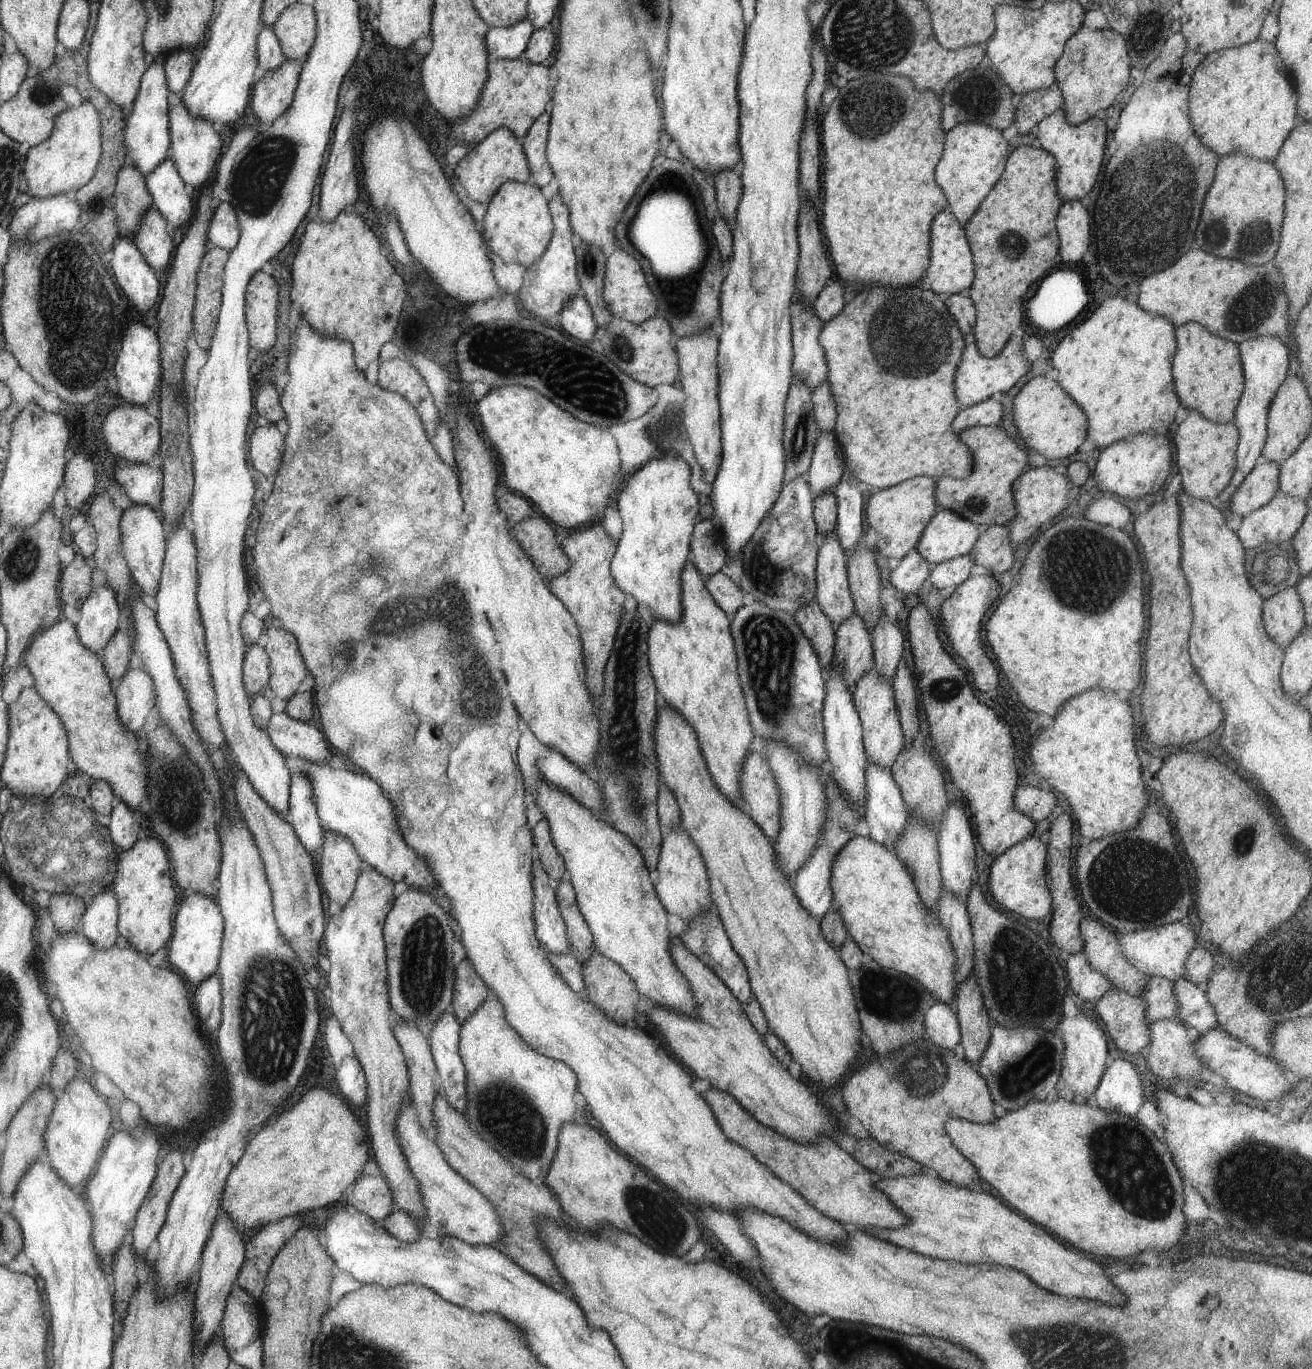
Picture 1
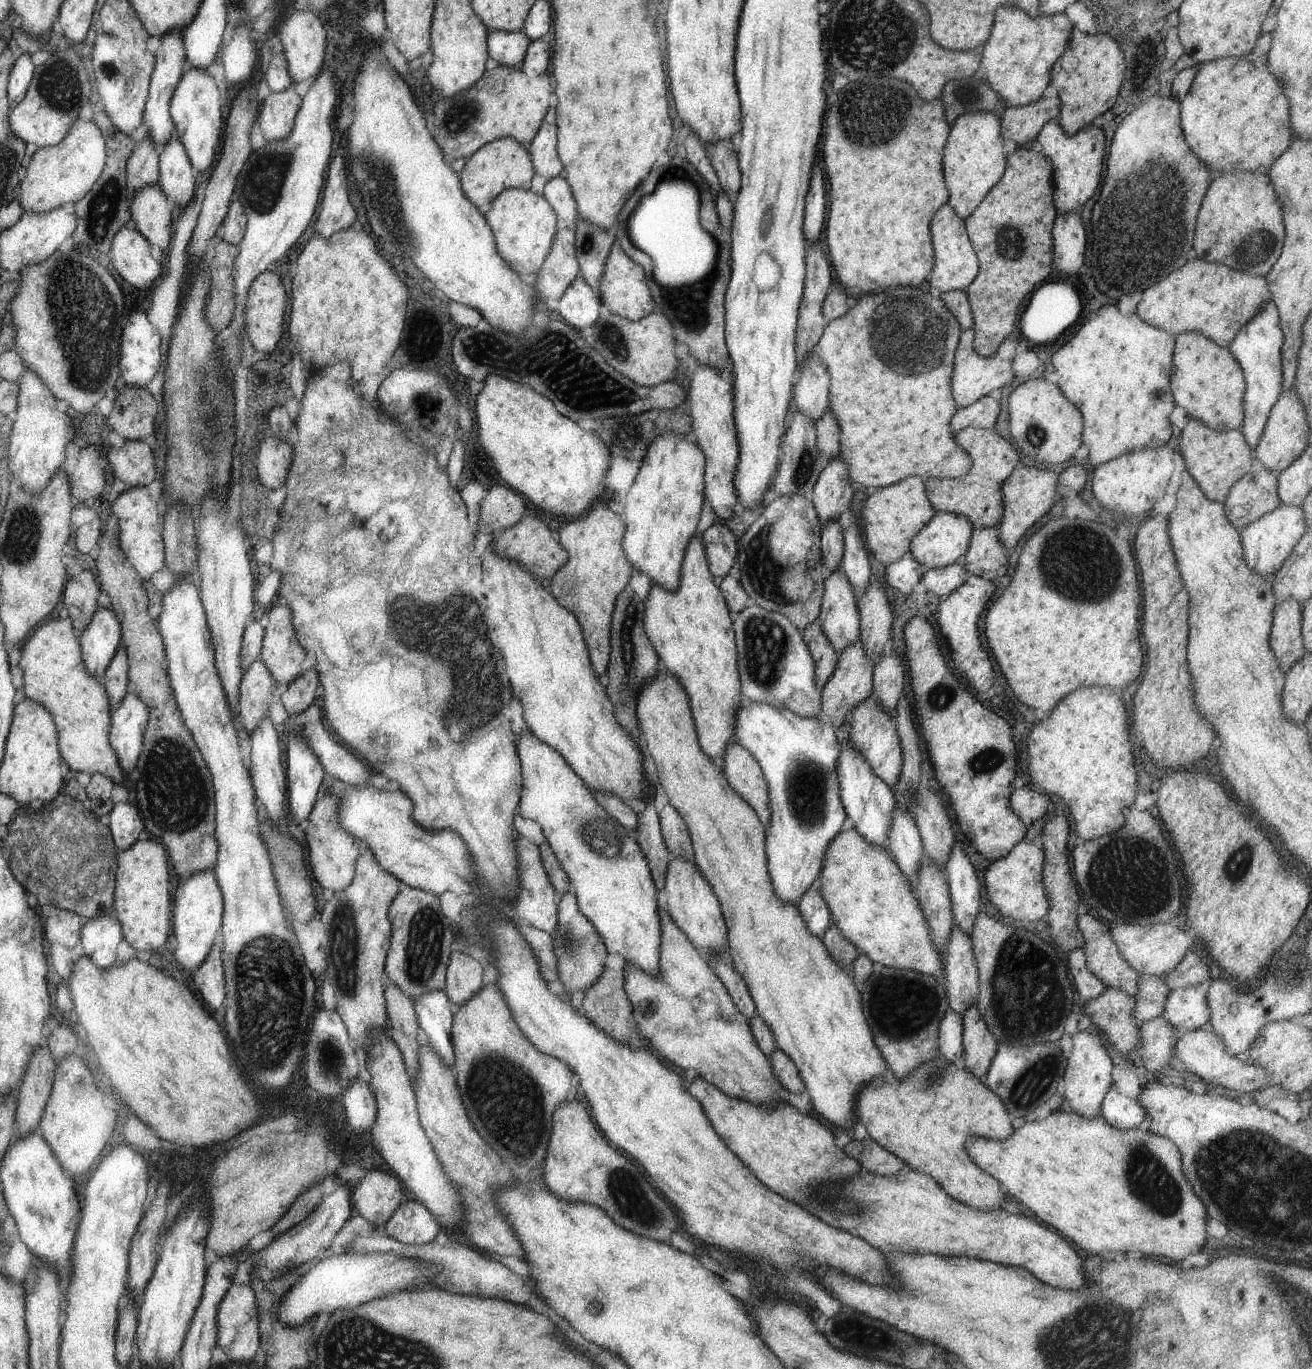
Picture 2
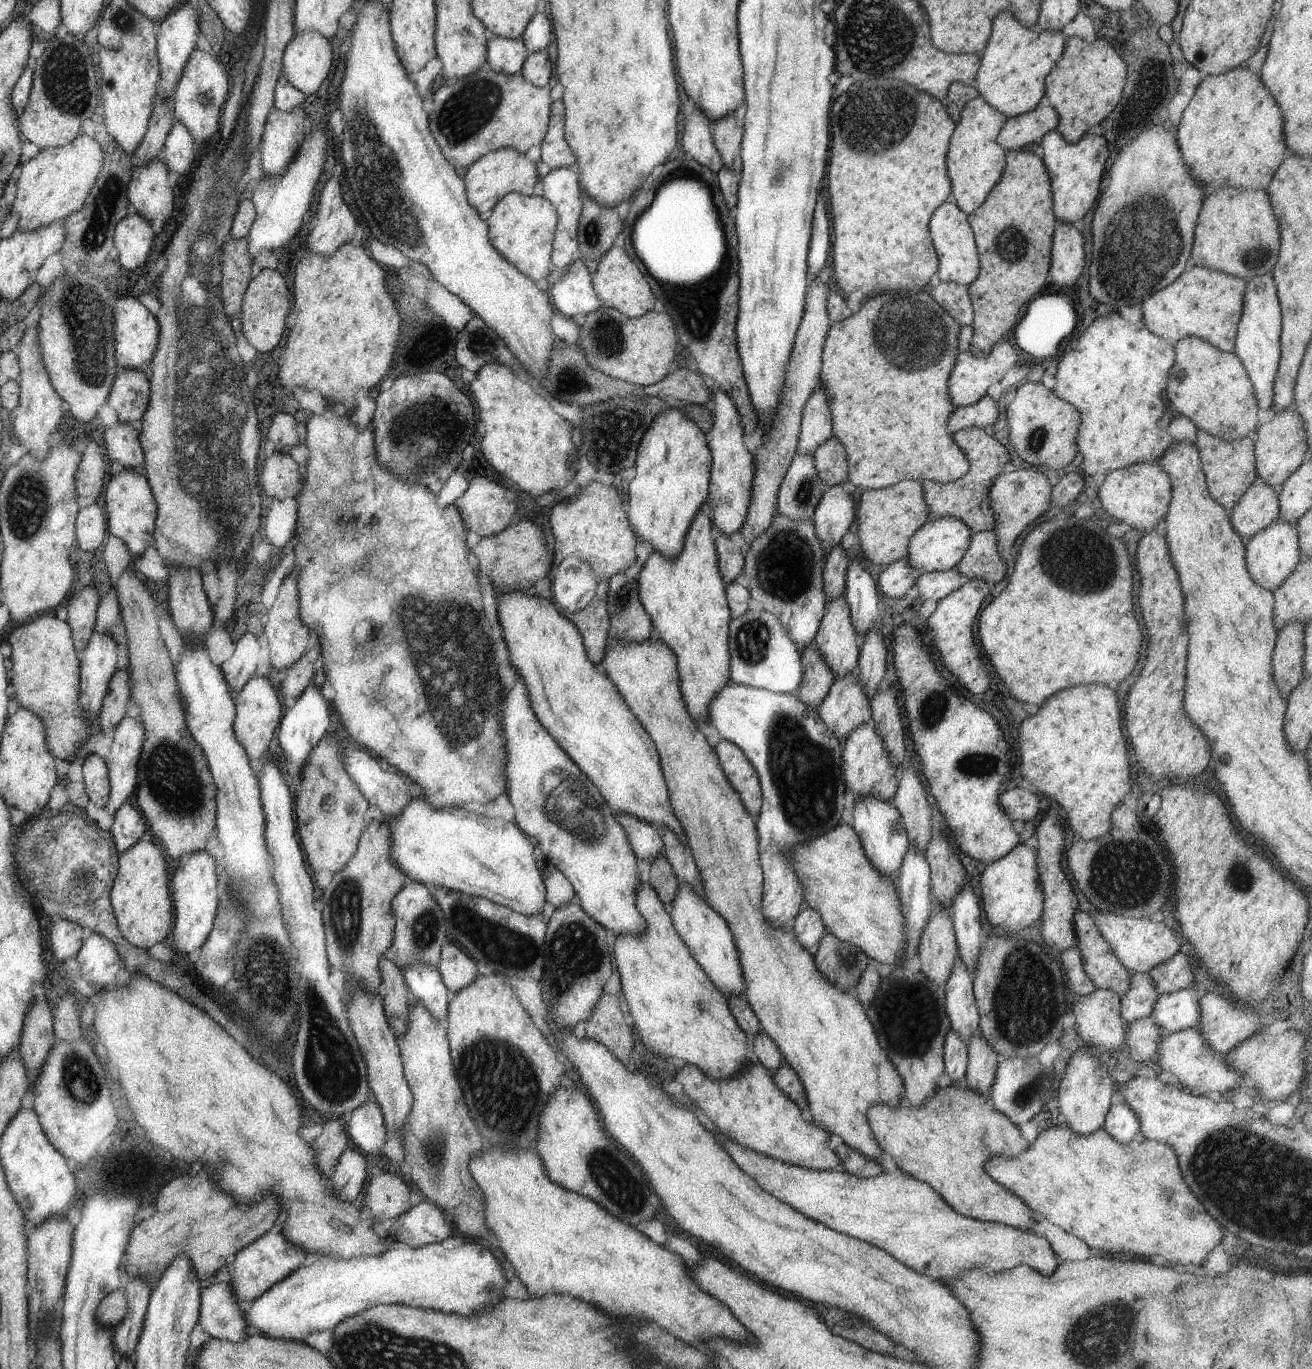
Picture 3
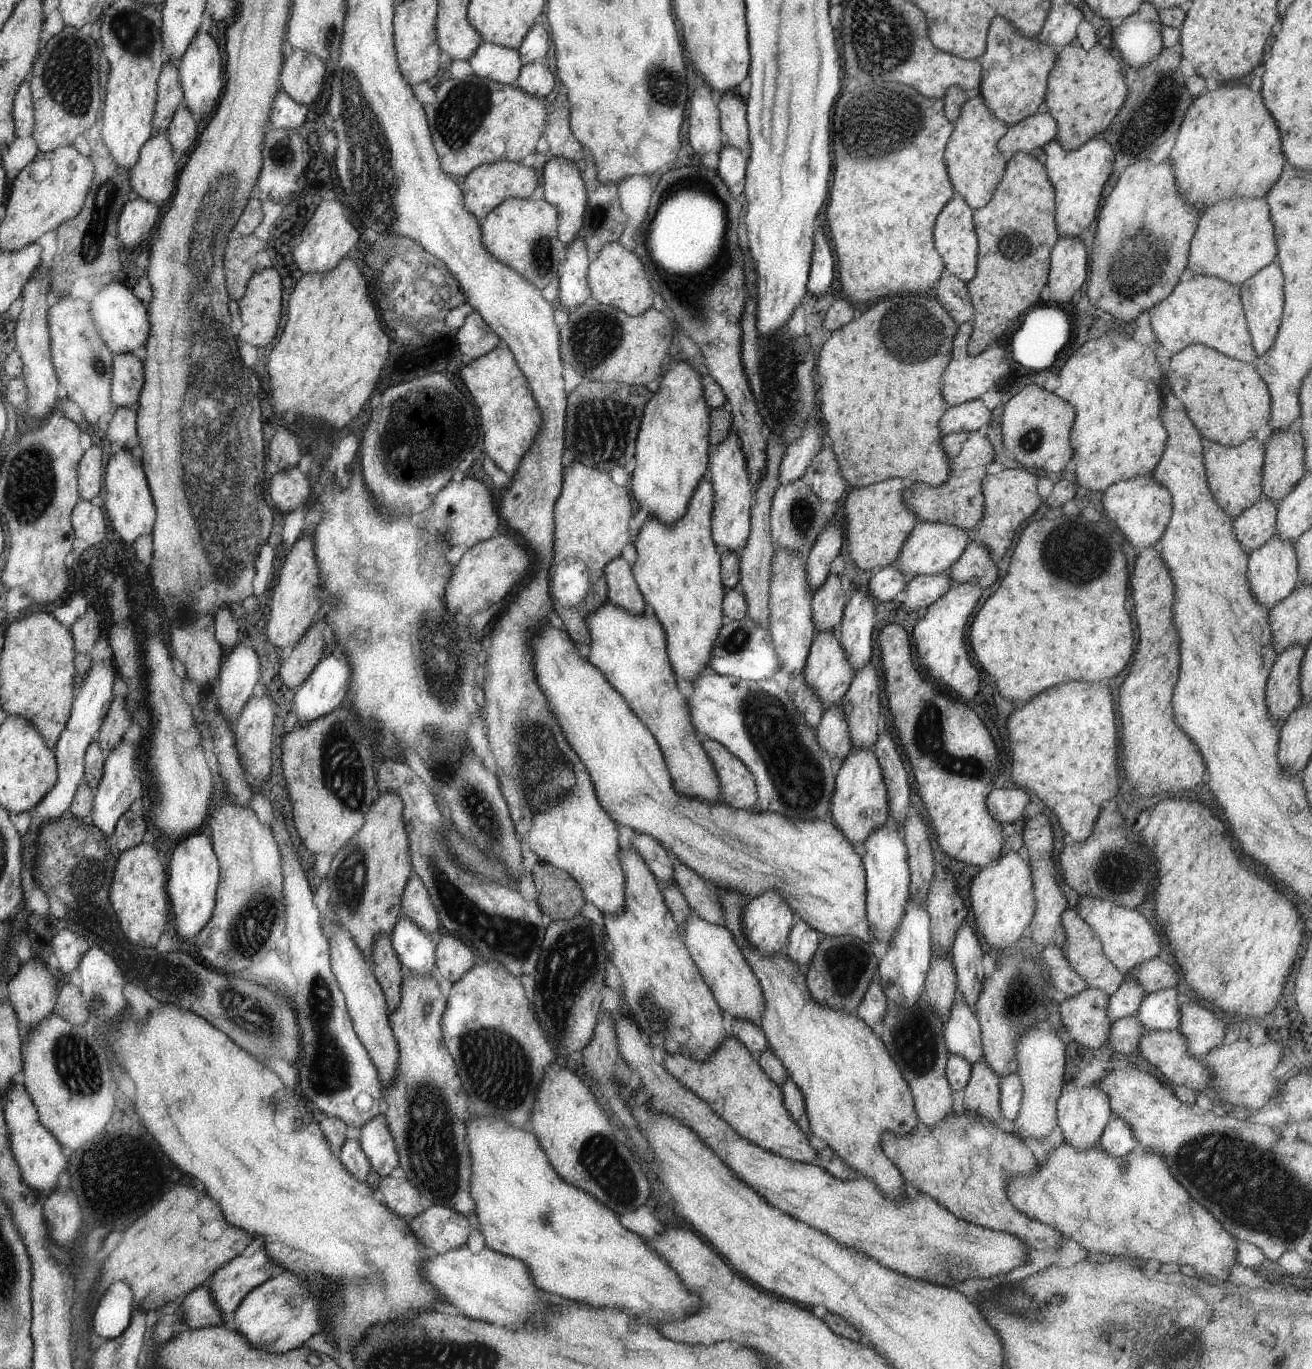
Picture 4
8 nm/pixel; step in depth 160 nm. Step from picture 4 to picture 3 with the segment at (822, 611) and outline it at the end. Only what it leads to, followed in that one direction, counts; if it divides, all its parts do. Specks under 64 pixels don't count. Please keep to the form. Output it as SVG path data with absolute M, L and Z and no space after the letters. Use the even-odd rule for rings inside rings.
M840 544L830 548L830 552L825 554L823 582L827 600L834 600L838 596L843 597L845 595L845 577L848 566L849 559Z

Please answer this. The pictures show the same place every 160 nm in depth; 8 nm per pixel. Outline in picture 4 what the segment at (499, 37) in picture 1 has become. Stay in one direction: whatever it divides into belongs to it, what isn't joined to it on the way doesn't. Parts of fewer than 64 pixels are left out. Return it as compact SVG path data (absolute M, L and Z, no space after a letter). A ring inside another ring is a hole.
M492 42L482 44L468 62L475 76L497 81L498 84L515 85L524 68L523 58L517 49L504 48Z

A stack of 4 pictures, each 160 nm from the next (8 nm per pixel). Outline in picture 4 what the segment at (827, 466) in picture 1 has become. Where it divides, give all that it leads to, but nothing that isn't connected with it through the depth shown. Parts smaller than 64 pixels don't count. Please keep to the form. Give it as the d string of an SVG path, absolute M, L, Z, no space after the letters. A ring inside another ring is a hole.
M830 520L814 540L814 545L807 555L808 564L806 564L806 570L808 570L806 578L813 592L826 582L831 572L832 562L841 554L842 544L844 544L843 530L838 522Z

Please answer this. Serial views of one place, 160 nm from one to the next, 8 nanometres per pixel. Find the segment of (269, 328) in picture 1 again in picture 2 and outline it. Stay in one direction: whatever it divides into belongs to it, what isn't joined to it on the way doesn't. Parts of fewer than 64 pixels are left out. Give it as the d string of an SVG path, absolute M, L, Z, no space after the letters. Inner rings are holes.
M271 269L261 272L256 282L249 288L249 300L246 302L245 320L246 336L252 346L262 352L274 352L276 344L284 334L284 314L288 306L288 296L284 290L282 280Z

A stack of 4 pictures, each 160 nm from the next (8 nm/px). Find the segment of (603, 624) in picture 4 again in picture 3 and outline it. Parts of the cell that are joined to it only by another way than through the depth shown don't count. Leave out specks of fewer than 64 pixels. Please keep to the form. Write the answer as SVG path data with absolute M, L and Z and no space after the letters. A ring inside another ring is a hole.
M624 572L614 574L609 581L607 610L610 622L610 640L601 666L607 671L607 678L623 697L630 712L655 744L659 754L669 800L677 820L680 822L688 846L695 857L703 880L706 902L726 920L732 932L738 952L742 976L743 996L750 1004L763 1032L778 1046L783 1061L790 1064L802 1082L812 1121L831 1134L837 1134L850 1148L862 1152L866 1158L879 1162L882 1158L872 1130L868 1124L868 1110L872 1104L900 1103L902 1078L878 1044L878 1036L866 1016L863 1005L853 993L836 990L834 984L826 982L816 962L810 956L792 929L772 926L762 916L764 876L760 865L759 839L756 822L742 804L738 792L729 784L722 771L716 752L710 747L702 732L688 713L682 692L680 676L674 652L655 637L650 616L642 607L638 595L638 584Z

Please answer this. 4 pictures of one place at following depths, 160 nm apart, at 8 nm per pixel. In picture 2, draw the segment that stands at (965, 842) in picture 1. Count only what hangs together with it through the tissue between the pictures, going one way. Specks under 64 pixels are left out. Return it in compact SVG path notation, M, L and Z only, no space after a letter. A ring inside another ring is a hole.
M956 842L945 864L944 872L949 886L951 907L955 926L970 936L974 923L980 914L980 880L974 866L962 851L962 844Z

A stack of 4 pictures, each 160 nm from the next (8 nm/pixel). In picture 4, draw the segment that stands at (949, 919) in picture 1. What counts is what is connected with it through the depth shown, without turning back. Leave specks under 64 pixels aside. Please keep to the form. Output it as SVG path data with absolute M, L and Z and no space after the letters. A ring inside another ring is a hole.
M956 994L949 1018L944 1025L945 1046L949 1053L964 1056L970 1065L980 1060L983 1054L981 1029L975 1008L966 1004L962 994Z

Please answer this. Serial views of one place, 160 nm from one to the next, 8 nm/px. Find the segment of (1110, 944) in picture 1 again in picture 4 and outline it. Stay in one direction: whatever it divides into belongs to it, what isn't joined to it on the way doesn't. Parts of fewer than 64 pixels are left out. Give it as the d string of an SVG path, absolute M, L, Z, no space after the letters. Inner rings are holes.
M1067 909L1062 914L1062 925L1066 932L1066 942L1060 948L1064 950L1064 956L1066 960L1069 960L1070 967L1086 982L1087 987L1102 990L1108 995L1114 994L1120 988L1125 975L1106 958L1096 932L1082 920L1075 910Z

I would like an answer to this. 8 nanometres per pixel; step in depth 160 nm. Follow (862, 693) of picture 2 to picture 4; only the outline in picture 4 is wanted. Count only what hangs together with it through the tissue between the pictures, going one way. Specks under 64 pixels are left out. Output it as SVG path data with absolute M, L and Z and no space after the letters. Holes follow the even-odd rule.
M839 704L824 710L820 724L816 728L816 736L820 748L828 752L828 756L844 761L844 758L850 754L853 748L852 736Z

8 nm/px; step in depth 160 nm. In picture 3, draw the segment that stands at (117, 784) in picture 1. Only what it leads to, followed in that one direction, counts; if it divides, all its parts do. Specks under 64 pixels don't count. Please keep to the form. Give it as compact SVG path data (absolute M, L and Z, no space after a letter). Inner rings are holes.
M53 614L40 616L28 624L18 625L6 642L12 647L11 668L13 669L13 684L15 703L21 708L28 708L45 722L47 729L46 741L49 742L49 752L60 760L77 760L80 750L100 735L98 720L94 720L81 704L80 688L78 688L78 658L72 644L72 626L68 621L60 620ZM89 754L84 760L82 772L90 802L96 804L98 808L104 808L110 796L110 782L105 760L96 754Z

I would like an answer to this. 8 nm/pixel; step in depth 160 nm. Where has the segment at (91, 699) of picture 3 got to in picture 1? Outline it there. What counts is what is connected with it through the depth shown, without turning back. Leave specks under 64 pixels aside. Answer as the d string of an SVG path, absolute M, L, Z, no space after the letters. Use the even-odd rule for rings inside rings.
M110 587L93 588L81 604L80 621L77 624L81 643L101 656L110 639L117 634L120 624L120 602Z

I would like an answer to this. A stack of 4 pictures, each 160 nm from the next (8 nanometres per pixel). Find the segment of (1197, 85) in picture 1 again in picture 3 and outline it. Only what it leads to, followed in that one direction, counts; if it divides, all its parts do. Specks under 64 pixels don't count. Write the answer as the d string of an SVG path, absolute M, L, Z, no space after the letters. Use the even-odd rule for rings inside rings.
M1245 65L1228 70L1225 74L1205 76L1196 88L1190 104L1184 110L1176 140L1178 149L1190 168L1192 176L1196 176L1202 184L1204 195L1210 195L1218 188L1244 188L1247 190L1265 190L1274 178L1274 172L1280 168L1282 160L1286 158L1286 144L1284 144L1284 120L1278 104L1268 96L1270 92L1262 86L1256 73Z

